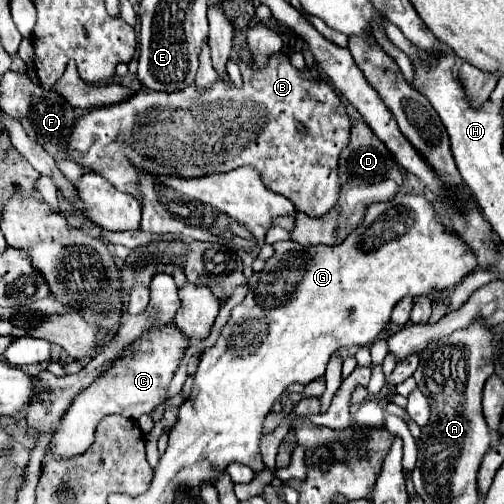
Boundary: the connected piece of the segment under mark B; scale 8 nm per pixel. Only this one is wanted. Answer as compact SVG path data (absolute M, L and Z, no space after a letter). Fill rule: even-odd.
M247 45L241 49L239 57L239 67L243 75L241 89L237 89L233 83L217 81L213 87L209 87L209 91L197 91L195 87L187 87L185 91L175 93L139 91L125 103L91 109L87 115L77 119L77 127L73 127L73 139L69 139L71 159L103 175L119 191L131 195L137 195L139 171L197 177L225 173L241 165L249 165L261 175L265 187L291 199L299 211L305 211L313 217L327 213L339 197L337 161L341 149L349 143L351 129L351 121L347 117L341 97L333 91L333 87L327 81L313 81L309 69L297 71L283 53L273 55L267 67L263 67L261 71L251 71L247 67ZM299 123L307 127L305 135L297 133Z

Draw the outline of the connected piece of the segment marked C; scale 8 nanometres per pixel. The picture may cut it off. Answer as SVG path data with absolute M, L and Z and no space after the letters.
M167 323L165 327L153 325L147 331L147 335L143 335L139 341L135 341L127 349L125 357L119 359L113 365L113 369L103 373L91 387L87 387L85 391L81 391L75 397L71 407L65 411L61 423L57 425L47 449L57 455L65 455L65 457L79 455L93 443L95 427L105 415L119 413L127 419L137 421L141 415L151 413L165 399L167 385L169 385L173 371L177 369L187 345L189 345L187 337L181 335L181 331L177 331L177 327L173 323Z

